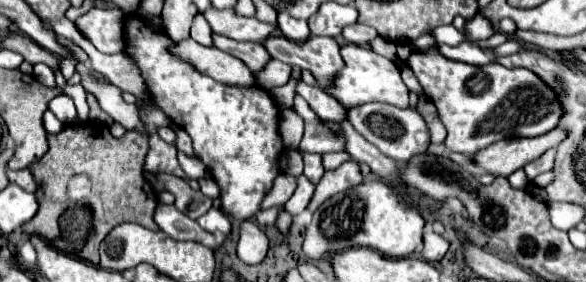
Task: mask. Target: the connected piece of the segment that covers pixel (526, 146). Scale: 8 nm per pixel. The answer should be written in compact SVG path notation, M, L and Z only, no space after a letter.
M555 128L555 130L551 130L551 132L543 134L543 136L537 136L537 138L509 138L509 140L499 140L499 142L491 144L489 148L483 148L479 154L473 154L471 160L479 168L483 168L487 174L493 174L493 176L509 176L511 172L523 168L523 164L539 158L545 150L555 148L563 138L565 138L565 132L559 130L559 128Z

